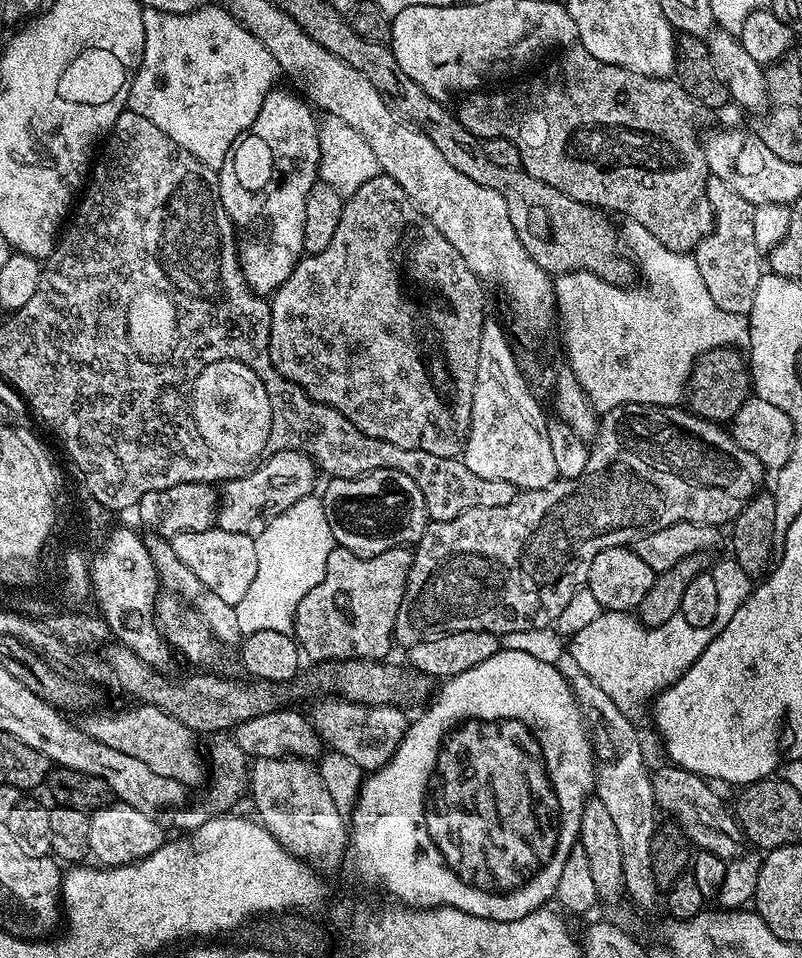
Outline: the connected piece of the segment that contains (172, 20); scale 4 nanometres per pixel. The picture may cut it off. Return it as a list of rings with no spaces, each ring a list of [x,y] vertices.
[[[205,3],[192,12],[159,12],[153,8],[144,9],[144,53],[140,68],[132,79],[127,107],[133,112],[142,114],[142,118],[150,118],[150,122],[154,122],[154,126],[158,126],[158,130],[162,130],[162,134],[170,137],[182,150],[186,150],[206,166],[218,170],[223,166],[224,159],[231,153],[232,145],[248,131],[248,127],[258,118],[258,110],[262,110],[262,102],[266,98],[266,94],[273,91],[275,84],[272,83],[275,82],[276,76],[278,77],[278,69],[274,58],[266,50],[266,46],[262,46],[262,42],[258,42],[258,38],[254,38],[254,34],[247,32],[229,12],[220,7],[219,3],[207,4]]]

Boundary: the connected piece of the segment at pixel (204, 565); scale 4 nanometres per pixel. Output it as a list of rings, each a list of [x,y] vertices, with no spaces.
[[[215,526],[201,532],[180,532],[171,537],[174,553],[184,566],[198,576],[200,582],[213,591],[218,598],[232,605],[242,602],[246,590],[250,590],[250,582],[254,582],[254,574],[258,574],[258,550],[255,539],[246,534],[234,534],[230,530],[222,530]]]

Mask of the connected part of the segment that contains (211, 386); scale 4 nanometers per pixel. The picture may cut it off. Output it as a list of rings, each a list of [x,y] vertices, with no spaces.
[[[226,358],[206,364],[190,386],[190,411],[199,436],[212,452],[226,458],[234,466],[248,464],[267,451],[273,410],[265,384],[258,378],[257,372],[245,363]]]

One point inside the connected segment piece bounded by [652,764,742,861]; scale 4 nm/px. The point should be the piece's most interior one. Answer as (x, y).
(689, 799)

